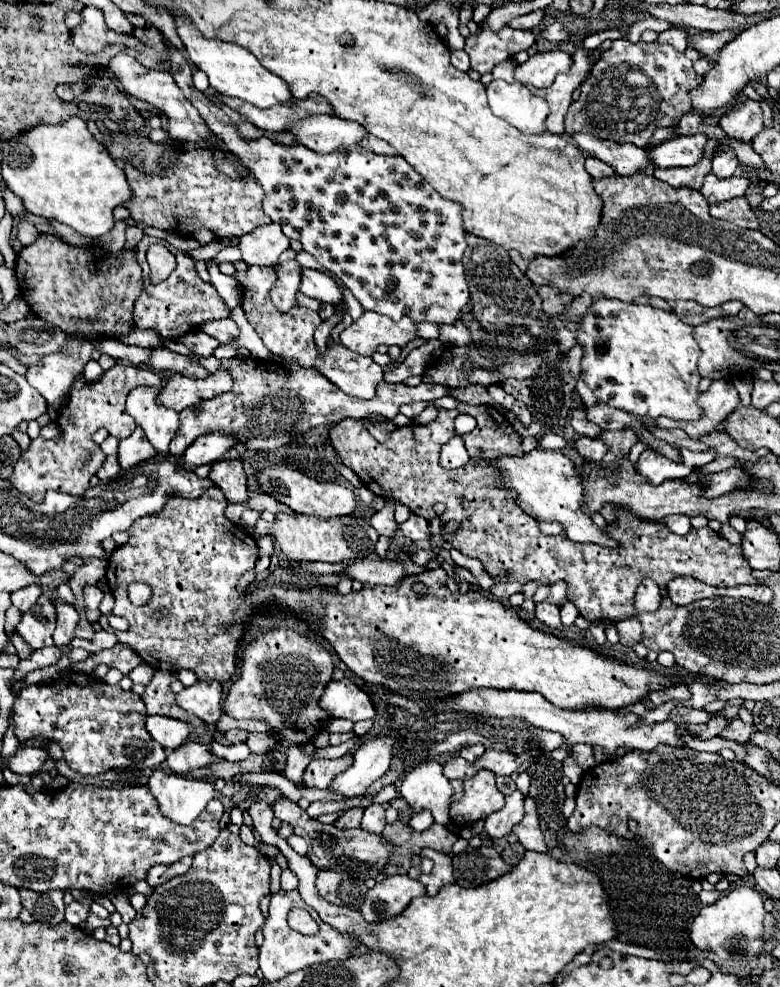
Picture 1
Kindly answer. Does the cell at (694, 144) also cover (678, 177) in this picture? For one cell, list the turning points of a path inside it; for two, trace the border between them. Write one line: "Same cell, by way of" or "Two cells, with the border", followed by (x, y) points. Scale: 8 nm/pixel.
Two cells, with the border (655, 168), (664, 169), (675, 167), (688, 167), (697, 164), (699, 162), (699, 159), (701, 158), (701, 155), (705, 153), (704, 146), (709, 139)

